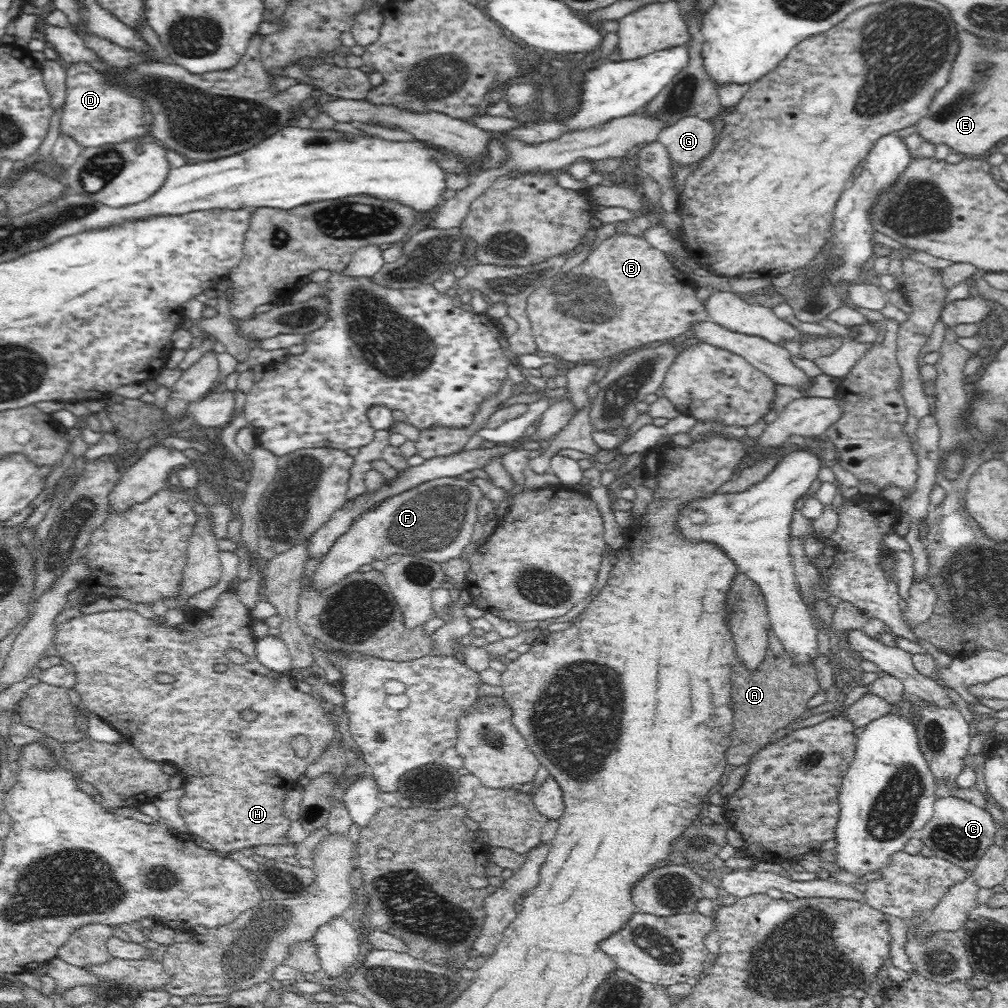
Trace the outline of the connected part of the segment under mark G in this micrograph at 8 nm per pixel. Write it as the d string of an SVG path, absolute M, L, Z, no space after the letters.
M688 116L659 132L659 142L672 162L696 164L714 148L714 128L710 121Z

